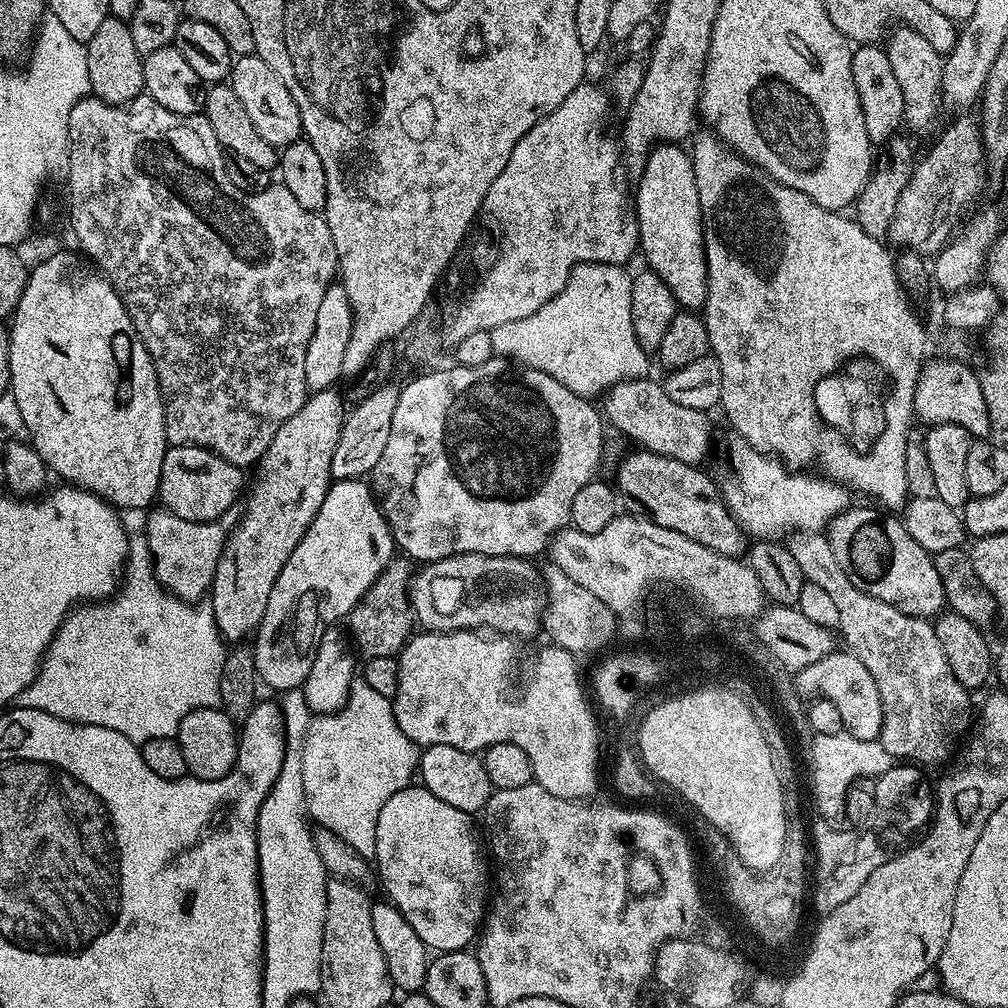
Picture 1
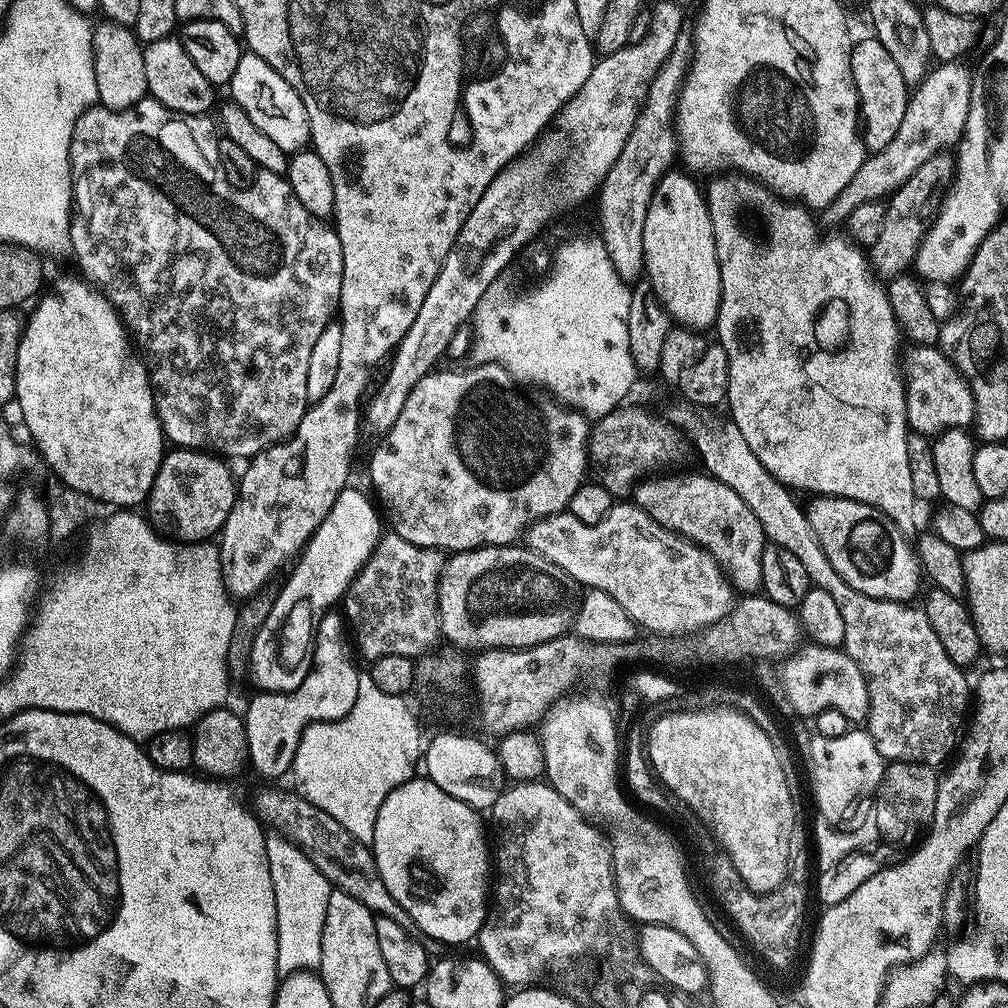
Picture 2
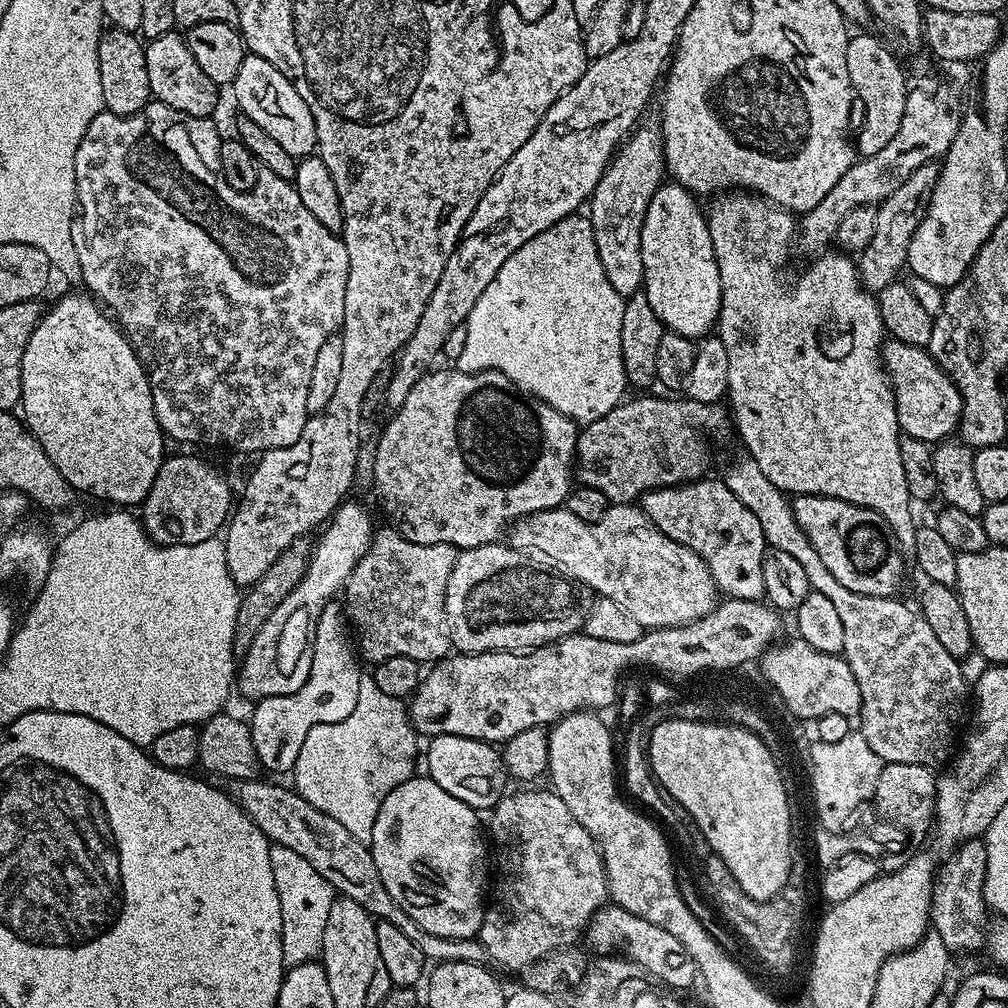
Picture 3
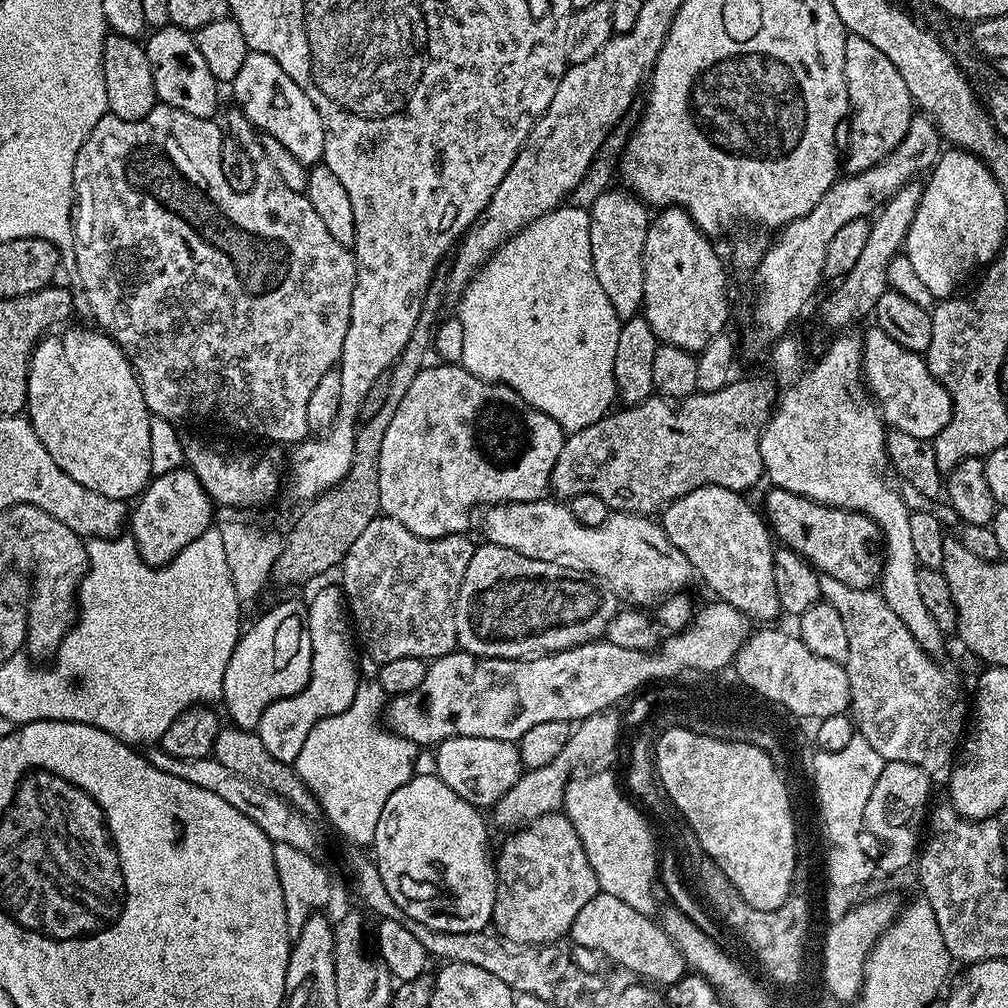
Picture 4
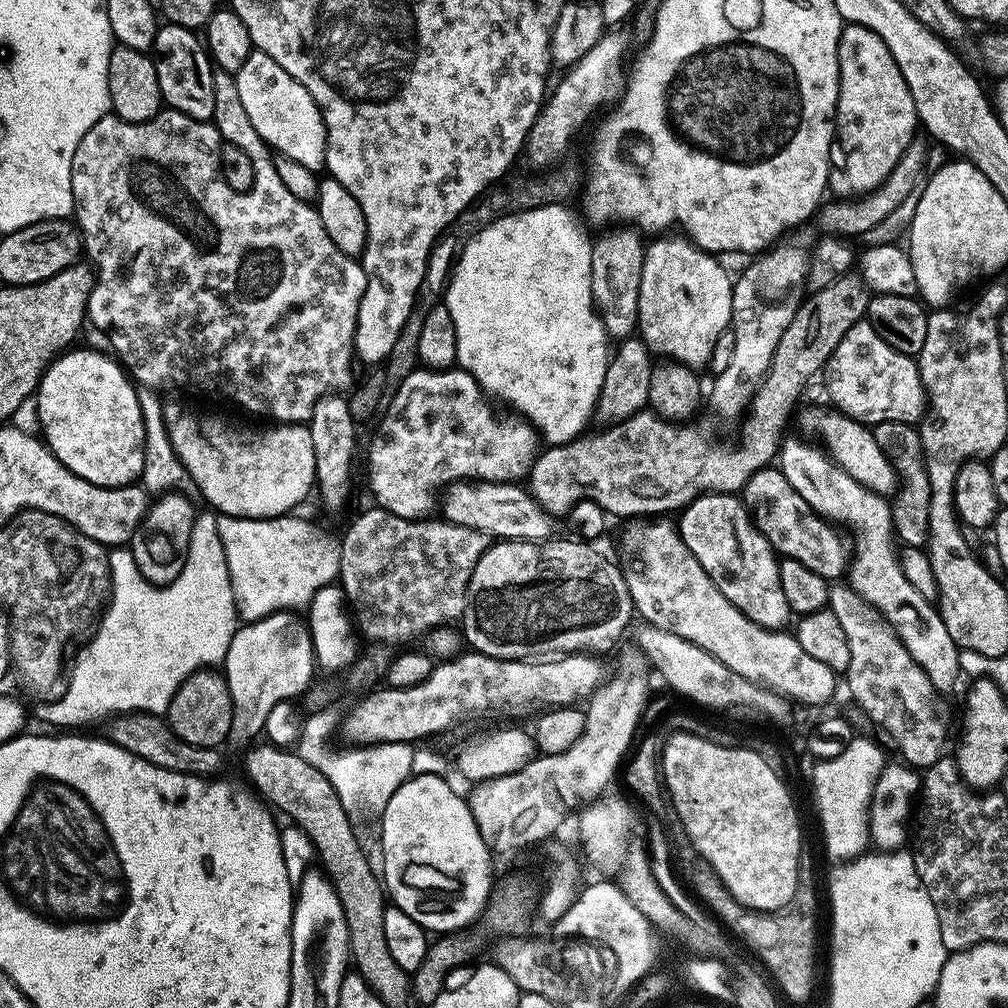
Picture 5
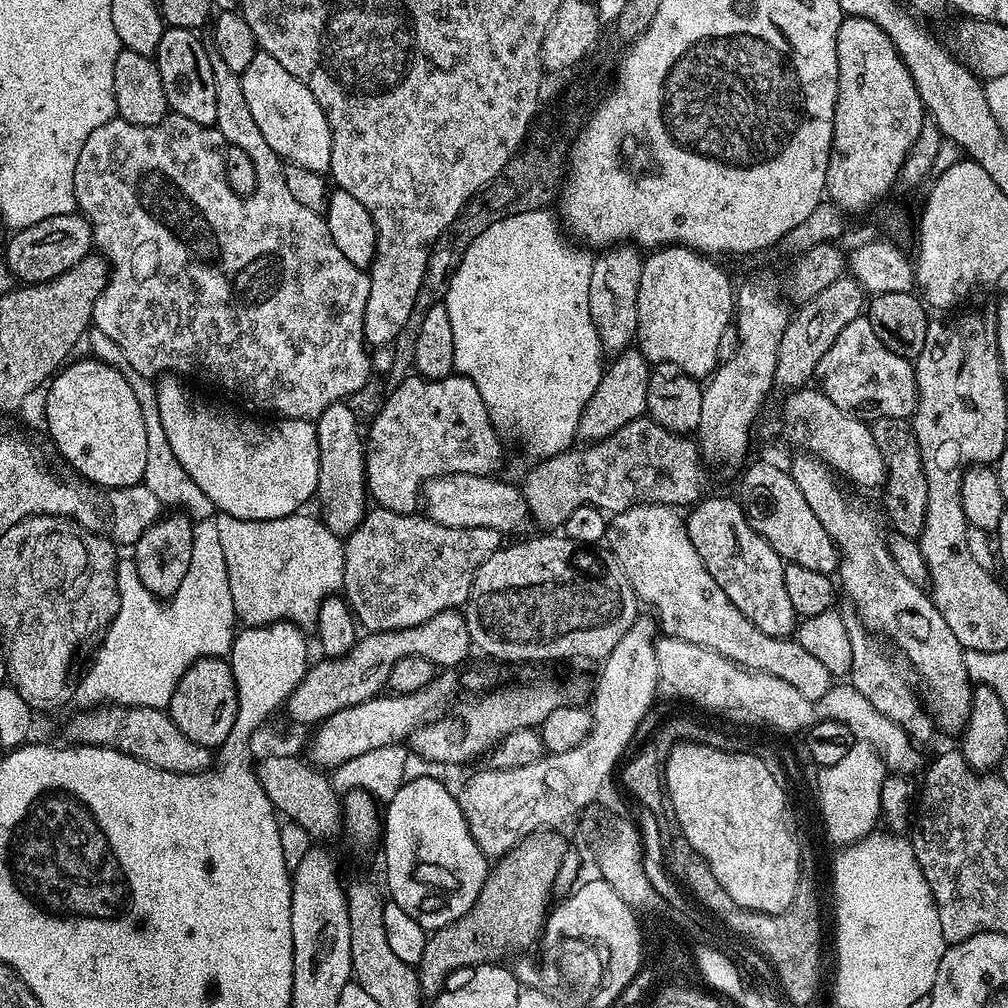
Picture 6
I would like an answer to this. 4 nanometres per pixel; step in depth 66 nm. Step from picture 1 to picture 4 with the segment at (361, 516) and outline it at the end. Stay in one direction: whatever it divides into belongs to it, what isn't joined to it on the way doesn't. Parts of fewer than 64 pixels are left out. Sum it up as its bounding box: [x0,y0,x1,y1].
[222,600,311,730]

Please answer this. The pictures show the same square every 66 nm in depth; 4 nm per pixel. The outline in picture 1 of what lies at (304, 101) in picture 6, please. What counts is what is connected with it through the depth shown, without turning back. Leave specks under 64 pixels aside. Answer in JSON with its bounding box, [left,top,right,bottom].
[230,56,302,146]

